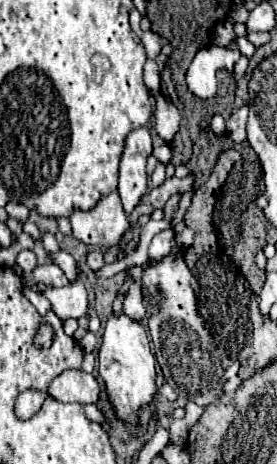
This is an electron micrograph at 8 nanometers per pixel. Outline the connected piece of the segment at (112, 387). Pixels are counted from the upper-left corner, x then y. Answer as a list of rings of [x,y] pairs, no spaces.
[[[112,315],[106,321],[102,345],[98,351],[98,373],[106,385],[108,401],[114,407],[116,419],[126,425],[140,425],[138,411],[154,403],[156,397],[156,359],[150,351],[148,329],[126,315]]]

